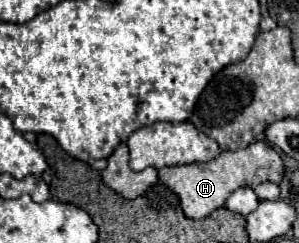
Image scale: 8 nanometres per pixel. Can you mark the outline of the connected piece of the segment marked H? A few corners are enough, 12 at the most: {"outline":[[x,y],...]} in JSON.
{"outline":[[263,141],[217,159],[159,169],[189,219],[237,187],[279,183],[283,161]]}

